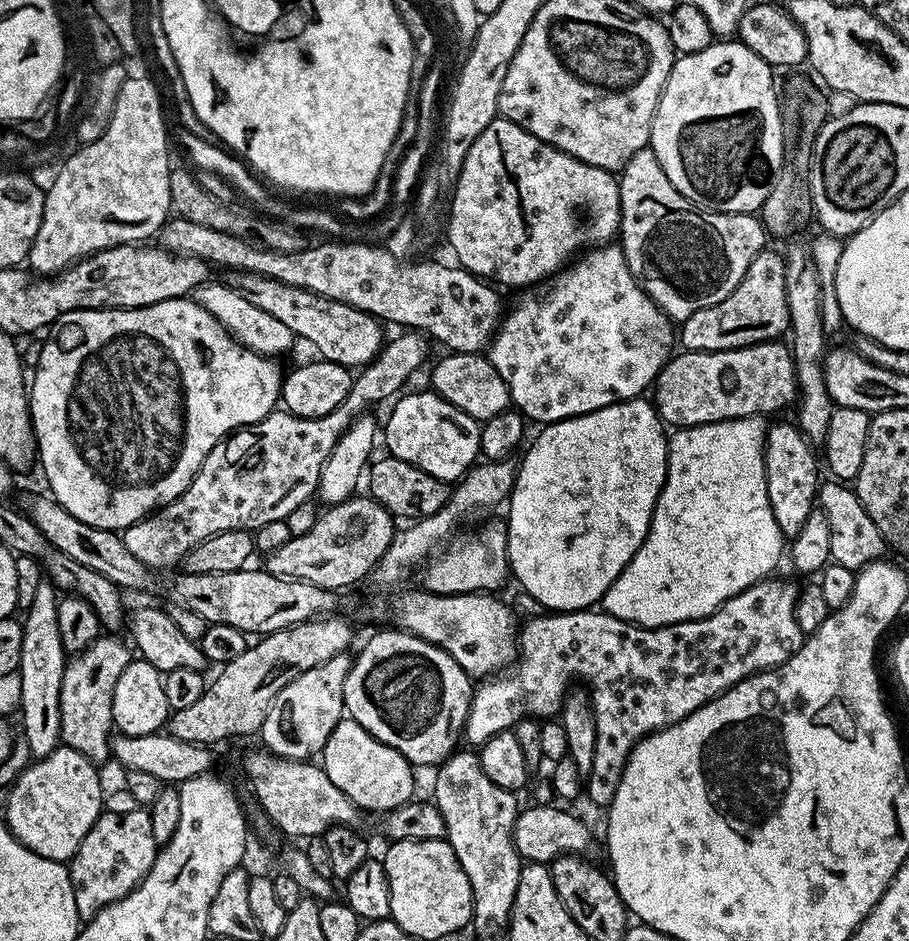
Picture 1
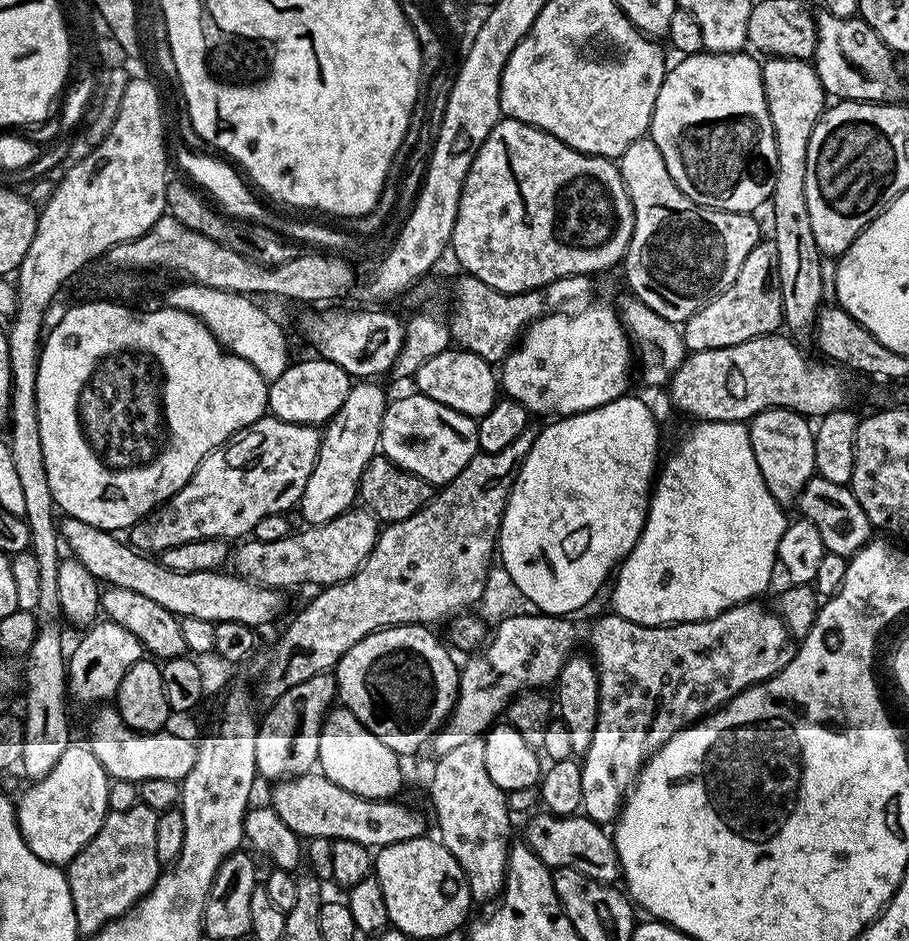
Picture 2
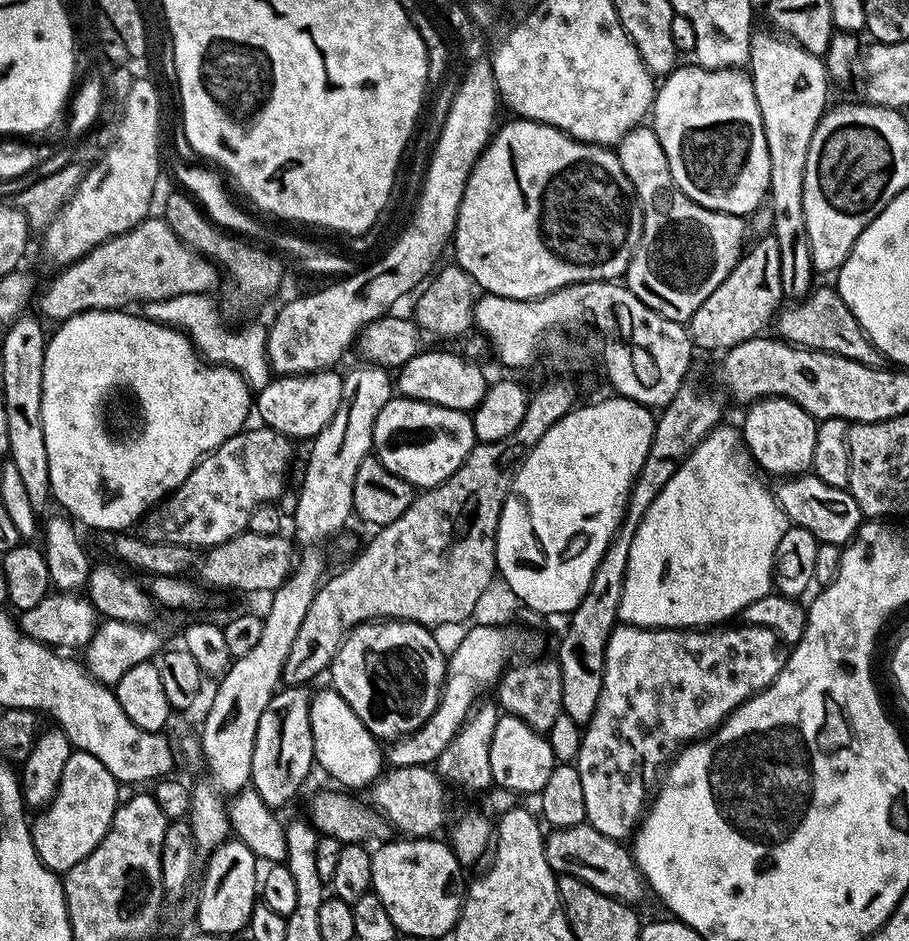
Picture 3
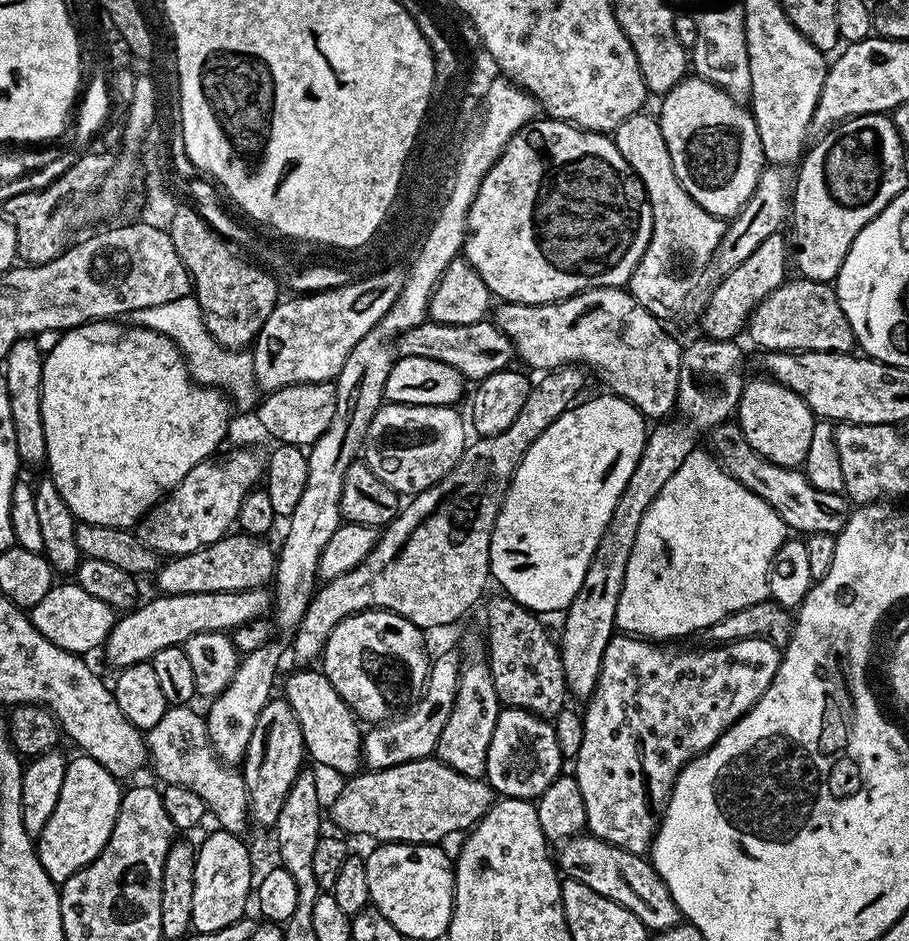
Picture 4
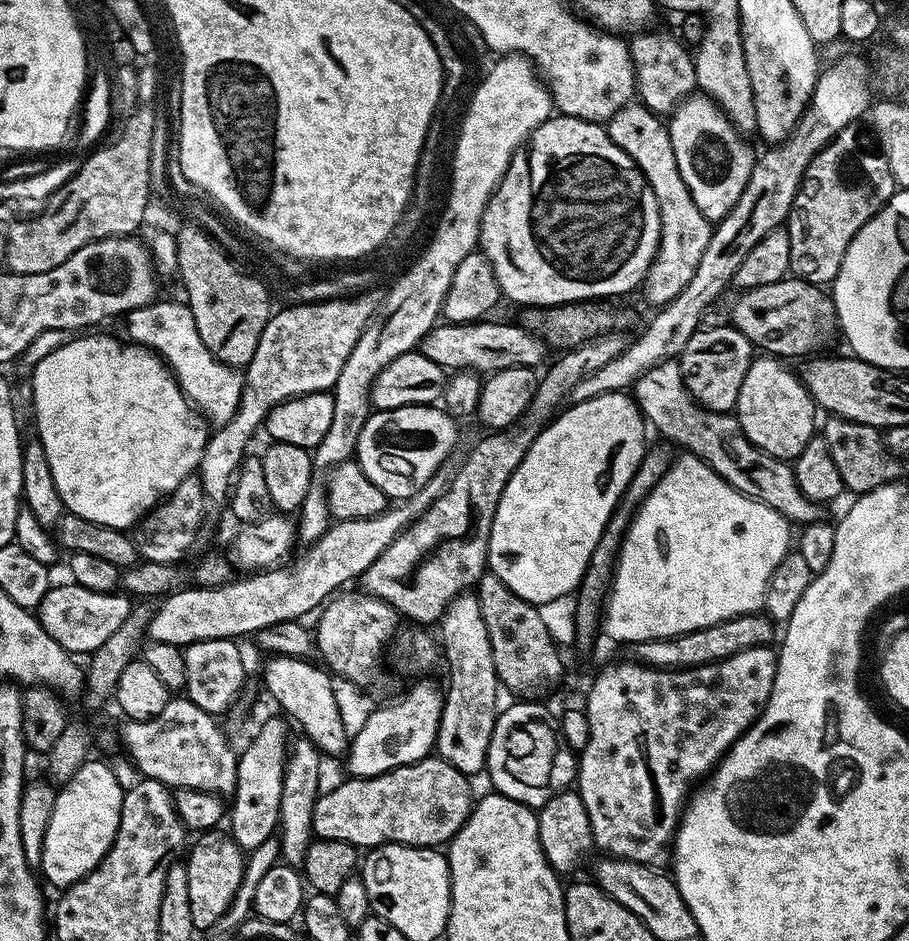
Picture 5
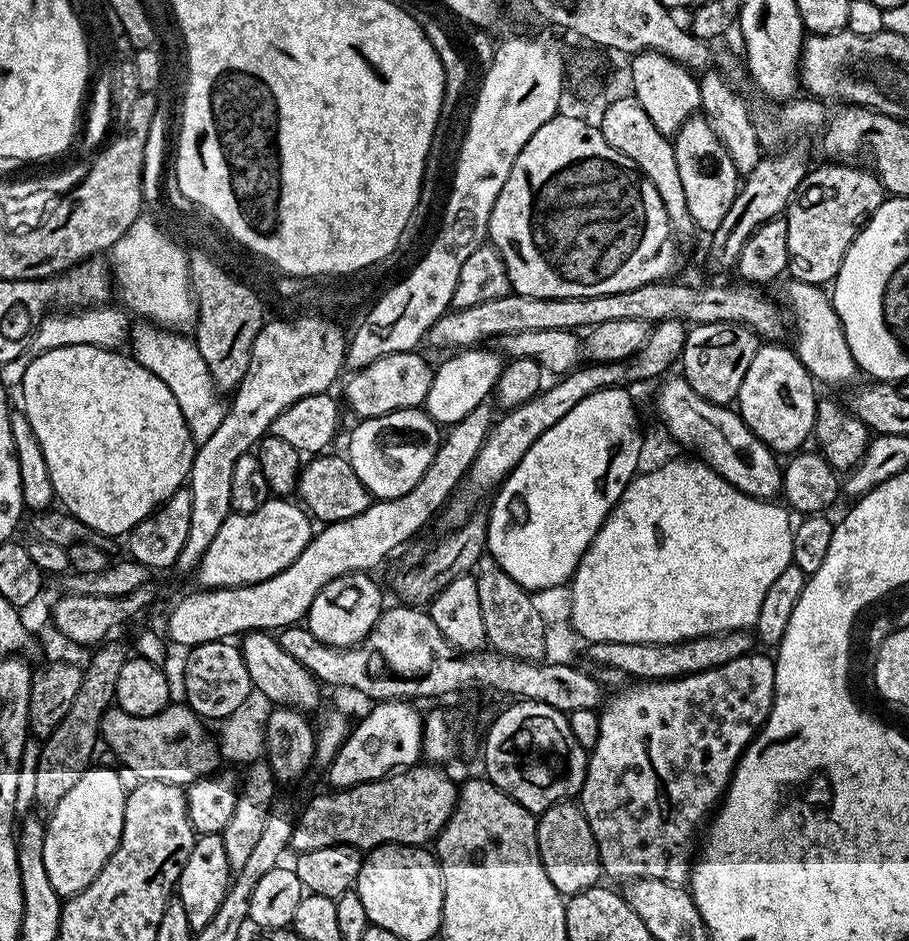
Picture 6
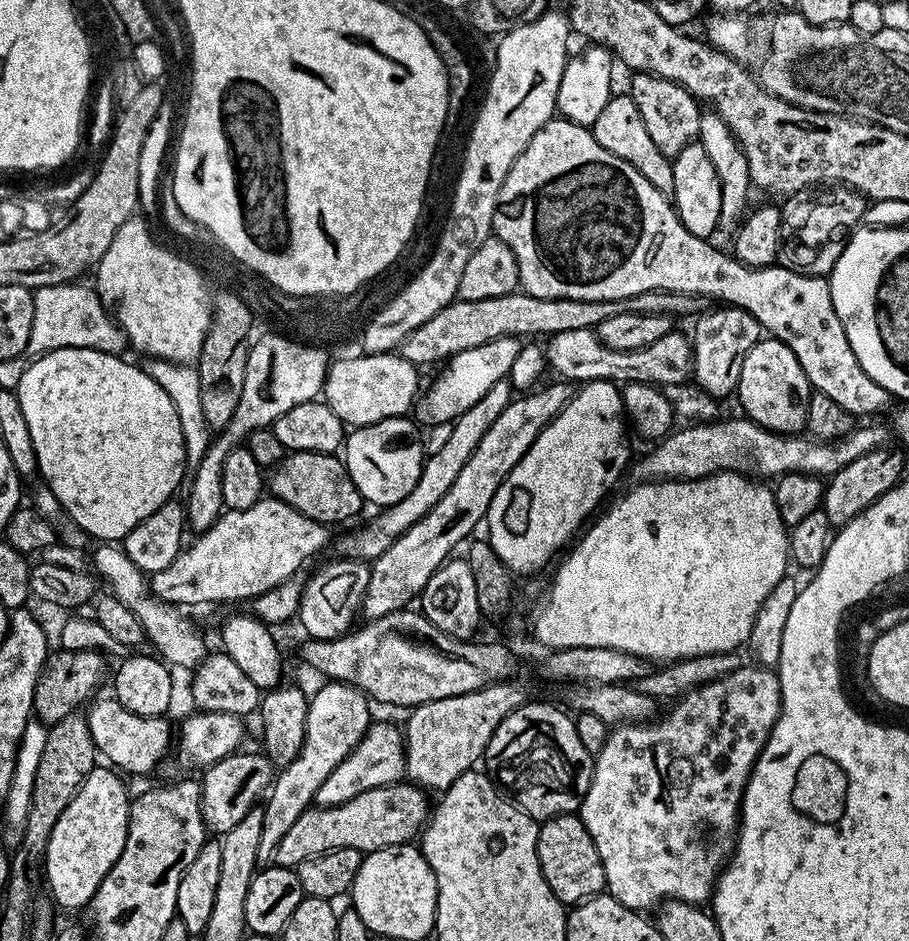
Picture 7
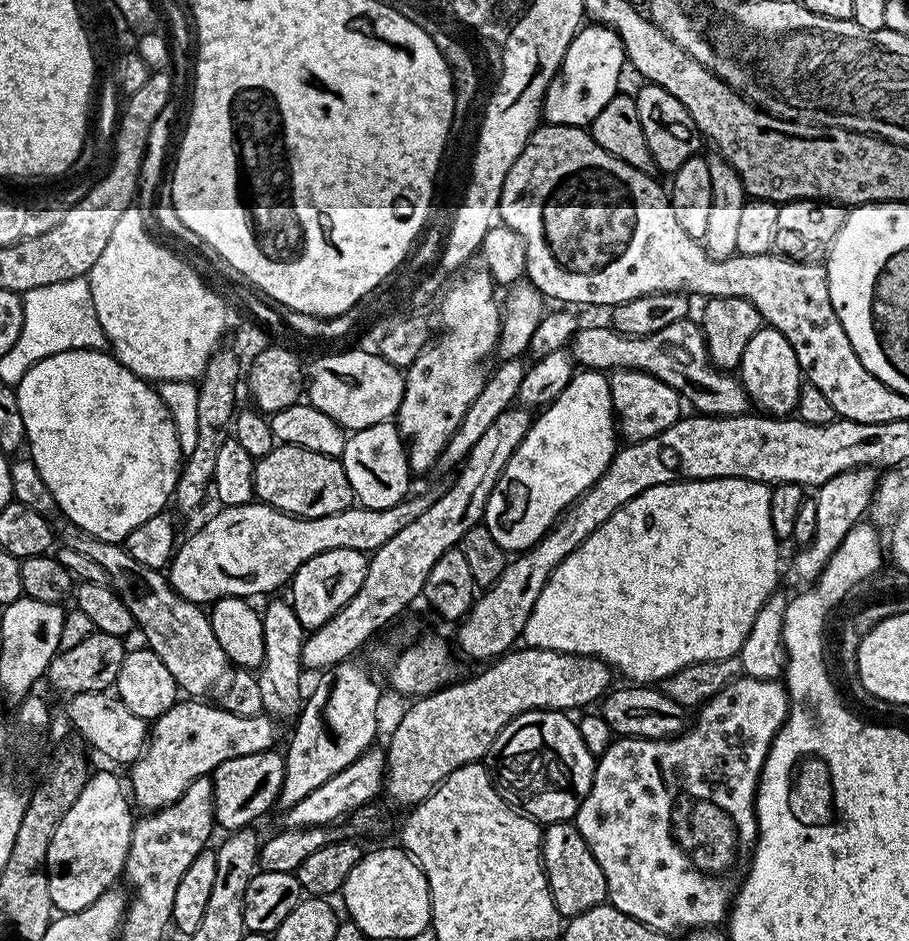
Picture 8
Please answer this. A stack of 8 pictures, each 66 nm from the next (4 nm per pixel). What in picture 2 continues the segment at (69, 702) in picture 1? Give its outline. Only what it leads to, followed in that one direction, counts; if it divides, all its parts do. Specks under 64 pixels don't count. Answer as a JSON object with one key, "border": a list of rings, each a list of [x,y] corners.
{"border":[[[107,618],[93,624],[81,636],[84,637],[77,642],[73,652],[71,649],[66,660],[68,695],[73,701],[111,701],[122,686],[122,678],[126,678],[126,670],[130,670],[130,666],[134,666],[139,660],[145,659],[142,642],[138,642],[138,638],[130,634],[130,630],[125,630],[123,626],[118,626]]]}

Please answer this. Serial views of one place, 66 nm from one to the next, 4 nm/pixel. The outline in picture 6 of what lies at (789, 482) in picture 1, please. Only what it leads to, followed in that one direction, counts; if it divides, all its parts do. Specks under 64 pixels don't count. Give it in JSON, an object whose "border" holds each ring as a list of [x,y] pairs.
{"border":[[[780,342],[761,343],[754,354],[754,362],[750,362],[746,370],[746,378],[742,378],[735,403],[744,424],[750,426],[750,430],[767,448],[777,454],[795,454],[807,445],[804,444],[807,440],[809,443],[813,439],[818,384],[806,366],[802,366],[795,351],[784,346]]]}

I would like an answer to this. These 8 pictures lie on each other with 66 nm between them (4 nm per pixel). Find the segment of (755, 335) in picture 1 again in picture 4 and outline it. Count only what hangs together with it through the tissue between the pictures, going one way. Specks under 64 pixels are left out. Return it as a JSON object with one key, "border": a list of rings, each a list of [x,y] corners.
{"border":[[[780,232],[770,234],[770,238],[764,239],[758,250],[754,250],[754,254],[750,254],[750,258],[742,262],[742,266],[723,273],[721,280],[724,281],[709,296],[704,317],[700,320],[701,326],[704,327],[703,335],[707,339],[735,341],[736,335],[745,331],[753,310],[774,290],[778,290],[778,286],[786,282],[788,268],[790,272],[790,244],[782,237]]]}

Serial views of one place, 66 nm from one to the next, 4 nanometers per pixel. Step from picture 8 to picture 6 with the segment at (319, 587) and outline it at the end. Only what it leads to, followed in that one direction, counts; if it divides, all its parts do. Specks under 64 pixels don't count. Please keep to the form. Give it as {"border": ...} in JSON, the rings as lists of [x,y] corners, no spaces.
{"border":[[[351,572],[334,578],[334,582],[326,582],[326,586],[318,590],[318,598],[314,598],[306,617],[306,626],[318,642],[326,642],[335,648],[352,648],[370,634],[372,627],[380,621],[386,604],[372,578],[367,572]]]}

